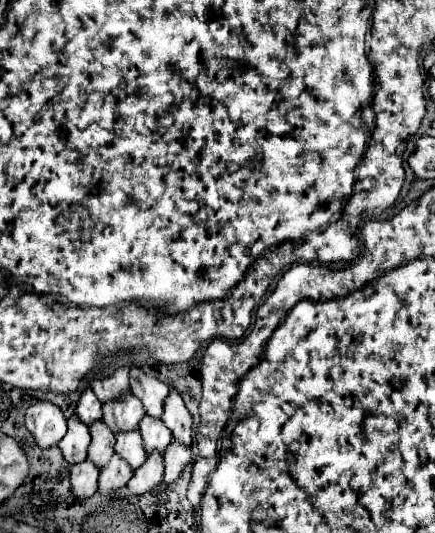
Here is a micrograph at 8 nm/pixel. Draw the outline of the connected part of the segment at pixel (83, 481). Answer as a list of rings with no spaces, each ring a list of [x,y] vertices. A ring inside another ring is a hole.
[[[91,462],[75,464],[71,468],[71,492],[75,498],[85,500],[97,494],[97,478],[99,478],[99,468]]]

